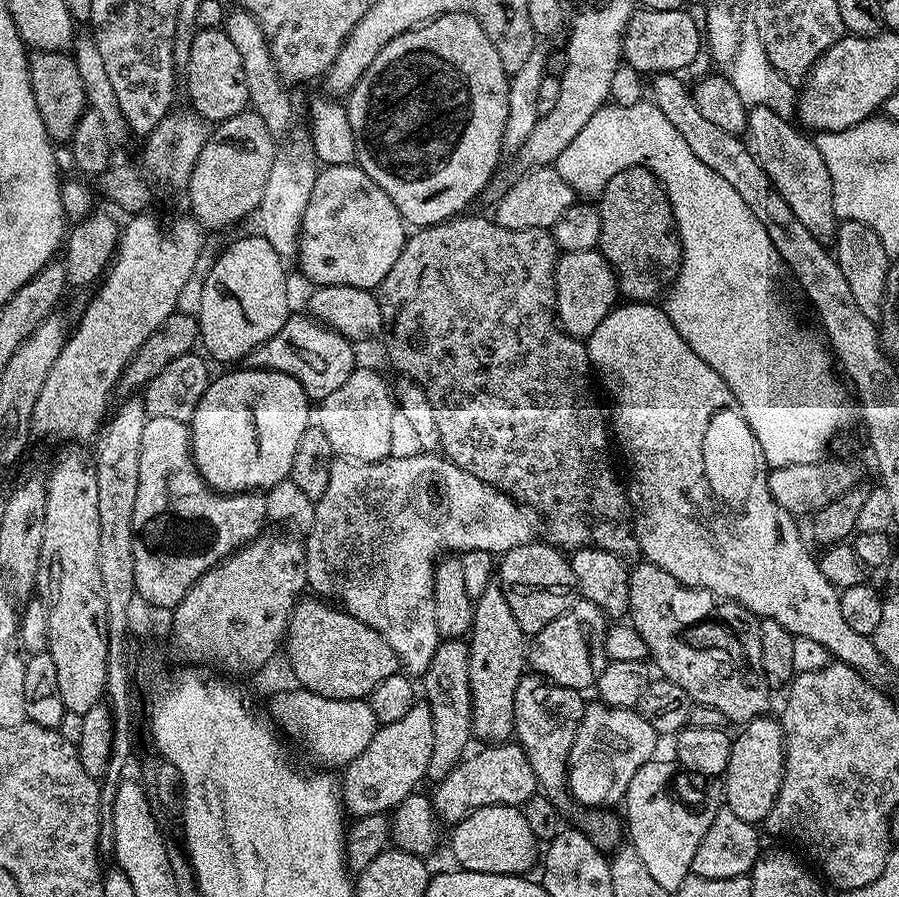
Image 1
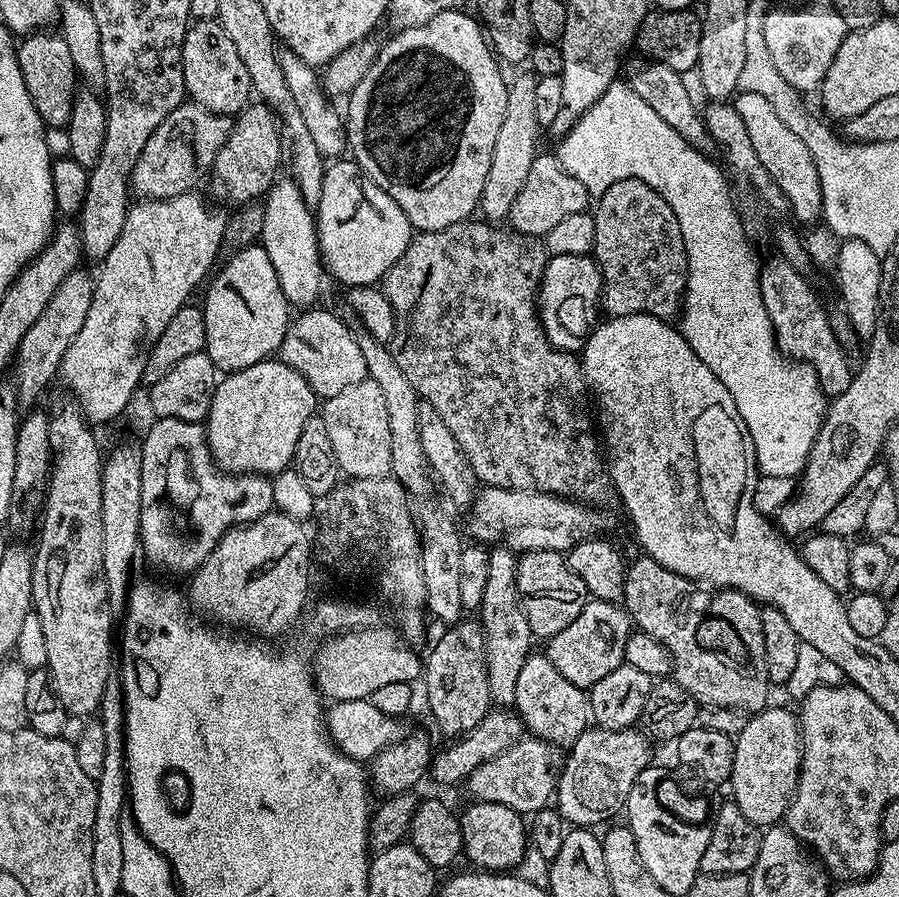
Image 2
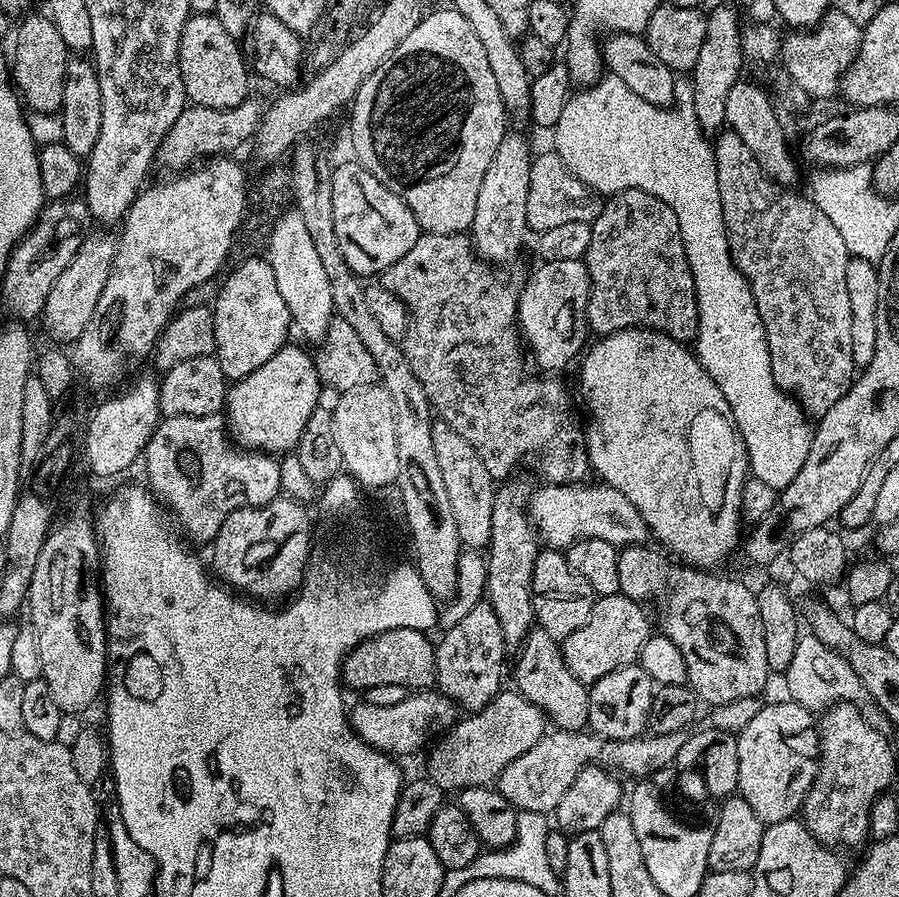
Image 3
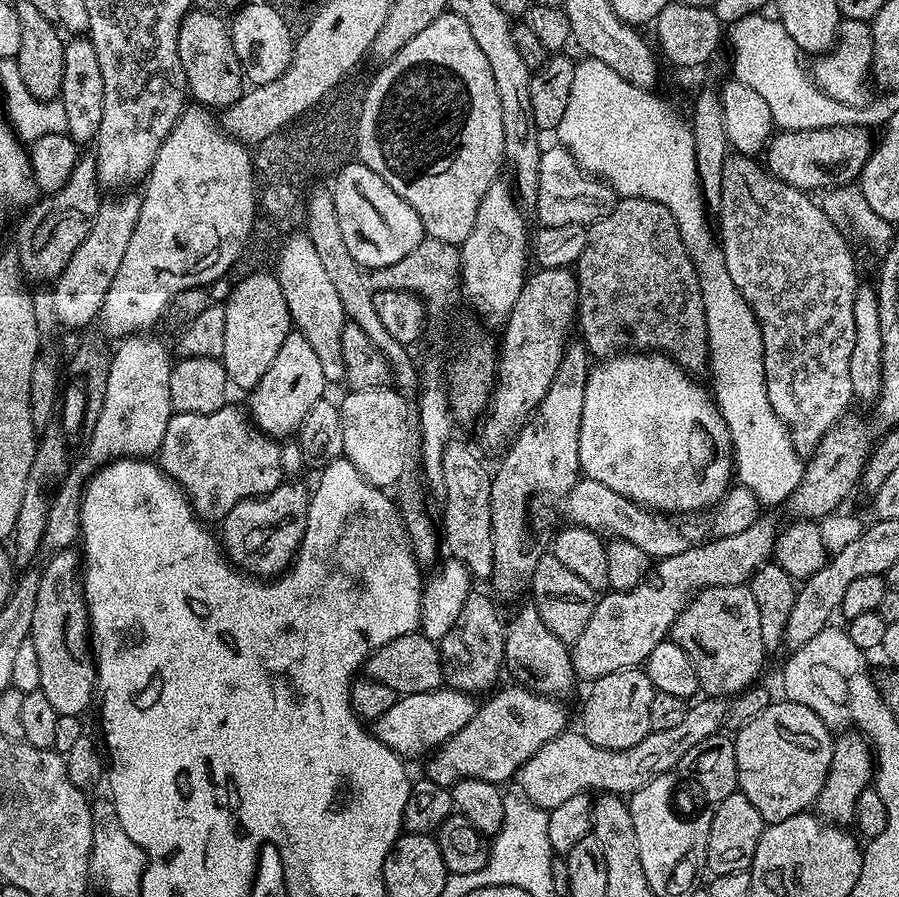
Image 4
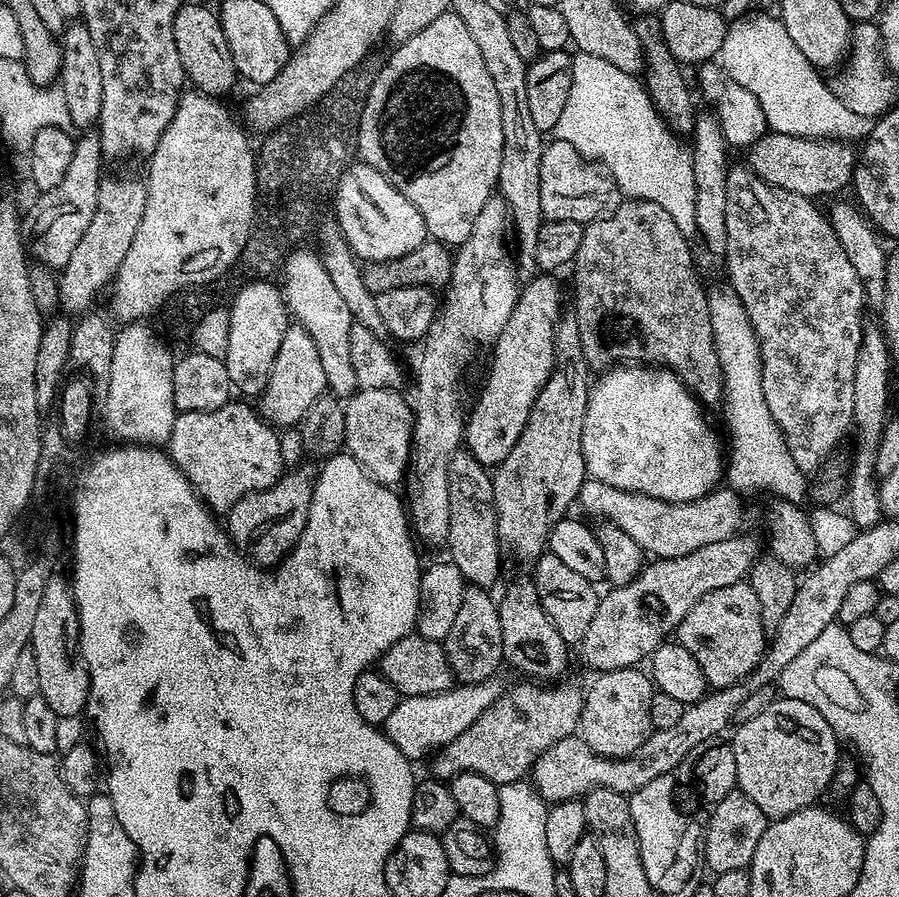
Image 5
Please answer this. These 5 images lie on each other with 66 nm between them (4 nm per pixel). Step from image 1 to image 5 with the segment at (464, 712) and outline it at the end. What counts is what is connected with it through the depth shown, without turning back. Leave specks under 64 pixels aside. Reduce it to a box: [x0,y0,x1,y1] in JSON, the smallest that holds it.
[442,586,505,684]

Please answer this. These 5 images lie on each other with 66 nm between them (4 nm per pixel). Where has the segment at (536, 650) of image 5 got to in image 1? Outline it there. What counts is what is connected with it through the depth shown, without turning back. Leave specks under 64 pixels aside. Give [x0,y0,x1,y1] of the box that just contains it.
[514,674,586,810]

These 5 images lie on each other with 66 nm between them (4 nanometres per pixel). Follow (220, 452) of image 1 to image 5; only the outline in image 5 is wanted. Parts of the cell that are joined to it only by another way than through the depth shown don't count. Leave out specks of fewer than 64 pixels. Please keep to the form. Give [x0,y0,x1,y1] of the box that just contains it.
[258,323,326,426]

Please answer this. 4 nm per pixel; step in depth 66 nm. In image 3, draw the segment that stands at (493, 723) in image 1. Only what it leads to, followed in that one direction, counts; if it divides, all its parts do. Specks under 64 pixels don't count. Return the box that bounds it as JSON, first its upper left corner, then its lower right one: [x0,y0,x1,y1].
[486,479,542,649]

